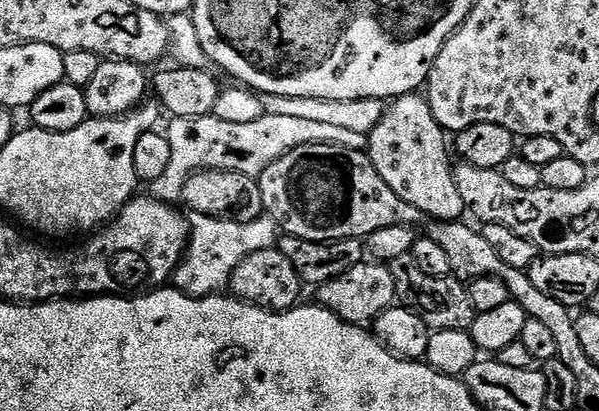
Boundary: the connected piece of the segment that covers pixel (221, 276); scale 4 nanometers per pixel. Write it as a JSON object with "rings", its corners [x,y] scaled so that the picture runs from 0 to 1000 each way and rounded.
{"rings":[[[442,523],[429,528],[421,543],[394,543],[392,538],[369,538],[359,528],[319,526],[314,538],[311,611],[304,618],[304,635],[290,662],[289,701],[316,723],[354,723],[369,715],[382,696],[387,659],[394,659],[394,650],[401,650],[401,640],[407,640],[407,630],[414,630],[414,620],[422,620],[427,611],[459,603],[466,574],[464,545]]]}

